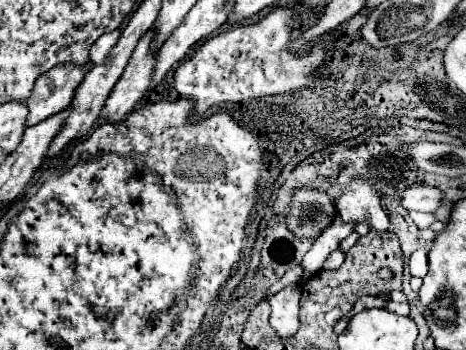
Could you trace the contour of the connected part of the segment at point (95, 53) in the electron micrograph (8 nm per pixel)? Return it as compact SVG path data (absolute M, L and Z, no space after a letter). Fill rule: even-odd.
M112 31L112 33L108 33L108 35L102 35L102 37L94 43L94 49L92 49L92 53L90 53L90 59L92 59L94 63L100 63L100 61L102 61L102 55L106 57L106 55L112 51L114 45L116 45L116 31Z

